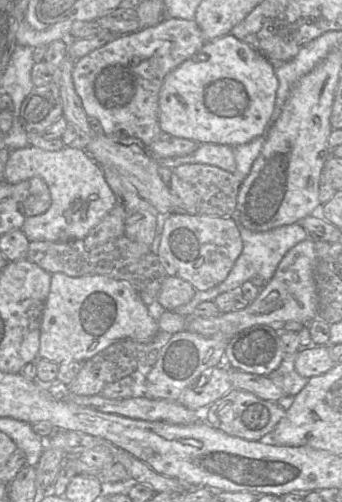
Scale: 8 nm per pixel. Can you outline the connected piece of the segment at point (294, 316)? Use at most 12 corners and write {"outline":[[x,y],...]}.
{"outline":[[314,241],[282,258],[257,298],[187,331],[227,339],[255,325],[318,314]]}

